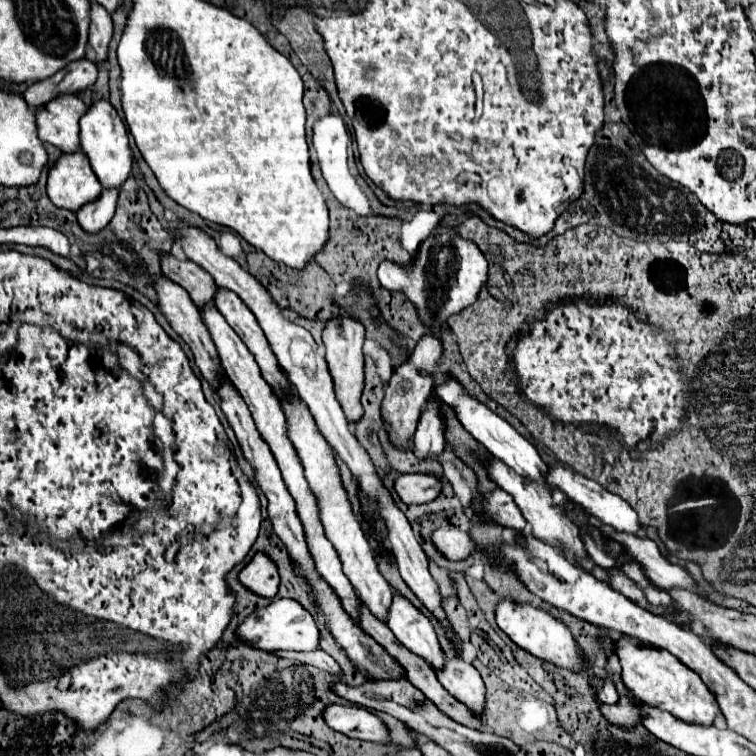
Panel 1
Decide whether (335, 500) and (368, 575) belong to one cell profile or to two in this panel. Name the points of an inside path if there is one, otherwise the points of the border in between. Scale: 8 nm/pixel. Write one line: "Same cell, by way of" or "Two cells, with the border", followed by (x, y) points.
Same cell, by way of (365, 567)

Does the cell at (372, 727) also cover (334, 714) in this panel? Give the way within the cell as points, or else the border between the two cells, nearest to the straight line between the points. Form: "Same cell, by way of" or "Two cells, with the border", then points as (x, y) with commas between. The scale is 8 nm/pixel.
Same cell, by way of (369, 724)

